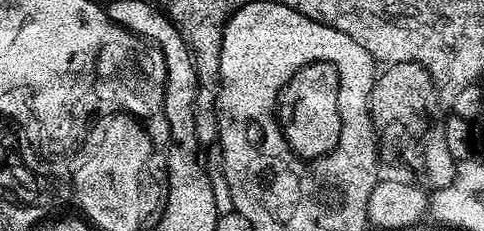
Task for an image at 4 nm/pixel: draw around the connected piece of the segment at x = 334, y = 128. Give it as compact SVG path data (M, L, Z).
M329 58L307 60L297 66L275 92L271 120L277 126L277 132L289 150L289 154L301 162L305 170L317 168L323 160L329 160L337 154L343 138L341 106L339 98L343 94L343 74L339 64Z

